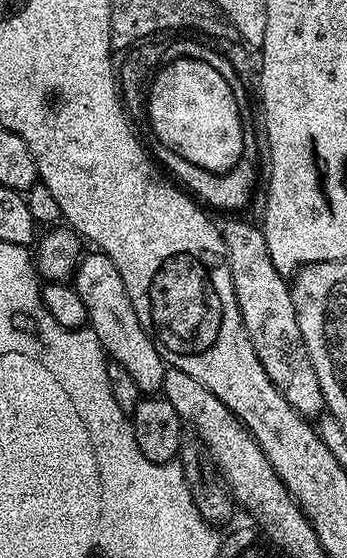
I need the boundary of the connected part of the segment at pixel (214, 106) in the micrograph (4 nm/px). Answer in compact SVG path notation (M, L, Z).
M174 58L169 61L168 70L160 74L160 82L153 101L152 122L156 122L156 134L168 142L168 146L180 150L180 154L188 154L192 162L200 162L200 166L212 166L212 170L224 170L240 154L240 126L236 126L236 106L232 106L232 94L228 94L228 86L220 82L220 74L216 70L208 70L208 66L200 66L200 60Z

